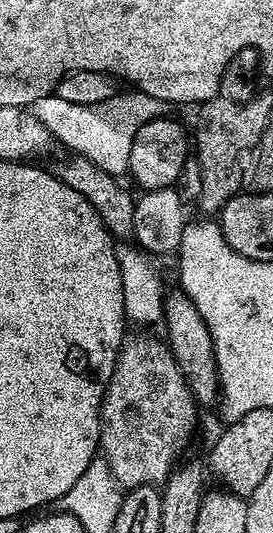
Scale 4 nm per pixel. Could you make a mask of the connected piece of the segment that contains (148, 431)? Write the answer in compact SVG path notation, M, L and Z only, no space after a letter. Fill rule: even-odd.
M134 335L122 344L122 351L114 366L114 375L106 384L106 396L102 399L101 454L108 461L114 478L123 488L149 487L165 483L179 462L182 450L194 435L198 423L199 404L191 393L182 370L174 360L174 354L161 338L154 335Z

